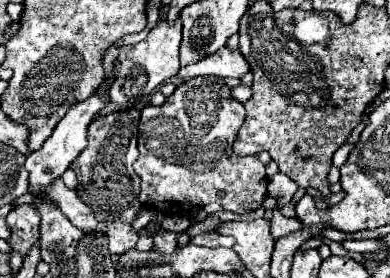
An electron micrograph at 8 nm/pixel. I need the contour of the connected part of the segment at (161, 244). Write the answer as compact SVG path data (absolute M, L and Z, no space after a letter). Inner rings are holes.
M160 232L156 238L154 238L154 250L160 252L160 254L172 254L176 250L176 236L174 232Z

